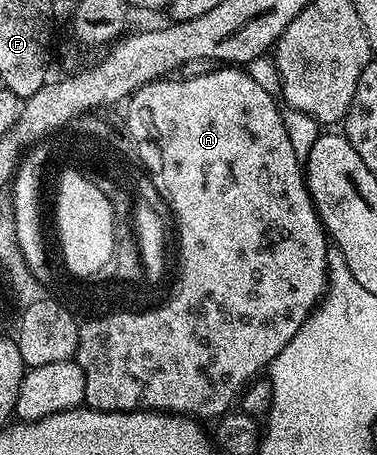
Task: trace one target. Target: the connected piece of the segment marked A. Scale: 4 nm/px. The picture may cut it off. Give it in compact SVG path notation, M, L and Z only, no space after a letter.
M222 64L217 68L218 70L210 70L207 74L194 74L191 78L175 77L174 90L172 90L172 80L164 80L164 88L168 88L168 98L170 96L178 96L178 102L174 100L174 104L178 104L178 108L174 106L168 108L166 112L162 110L154 110L150 108L150 114L146 116L148 124L154 124L150 120L156 120L158 118L158 124L162 126L162 146L164 146L164 160L166 162L166 174L172 176L166 180L166 184L156 184L152 187L153 193L162 198L166 198L166 202L170 205L170 210L174 213L174 222L178 225L178 250L182 253L182 279L178 282L178 291L171 296L167 301L161 303L160 309L157 314L146 313L141 317L116 317L110 318L109 321L98 320L90 324L88 322L82 322L78 327L78 352L76 355L76 361L78 367L84 372L84 396L86 397L85 405L91 410L115 410L116 412L132 412L133 410L159 410L162 414L180 414L183 416L189 416L195 420L211 420L217 419L219 416L227 413L231 409L230 406L239 401L240 395L251 382L255 381L259 377L258 374L269 367L272 360L276 360L276 356L280 356L280 352L284 352L284 348L292 340L292 336L296 336L296 332L300 332L300 328L306 323L307 318L310 317L312 311L317 307L318 303L322 301L326 288L328 285L328 236L322 229L322 219L318 217L317 210L314 209L314 201L310 198L310 191L306 189L306 179L304 177L304 168L300 163L300 159L296 156L296 152L292 148L292 140L288 140L288 132L284 128L284 120L282 119L283 111L278 110L279 103L276 101L275 95L270 94L264 88L260 88L260 84L256 84L256 80L252 80L249 69L239 68L234 64Z

